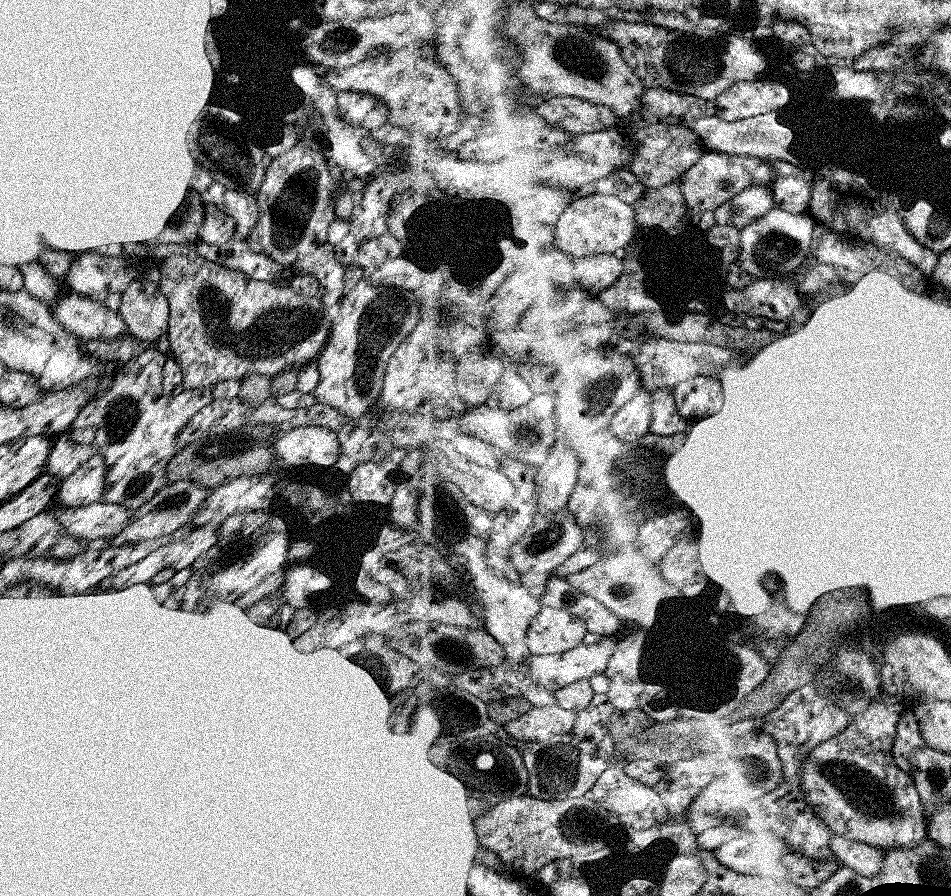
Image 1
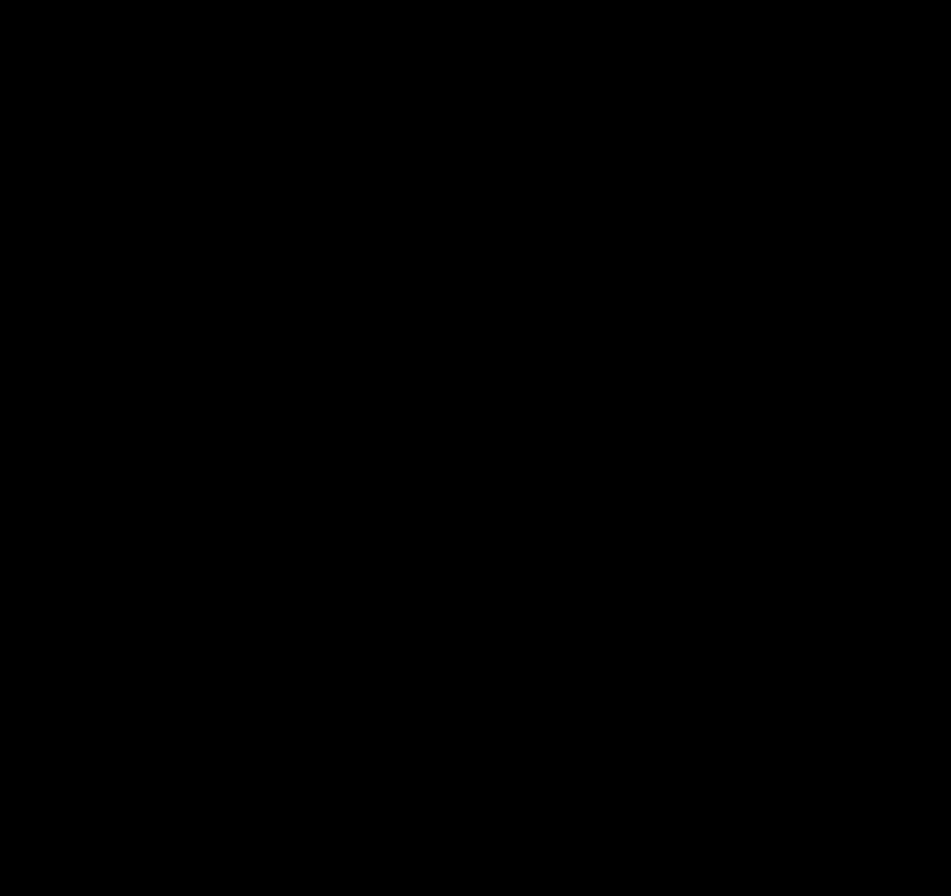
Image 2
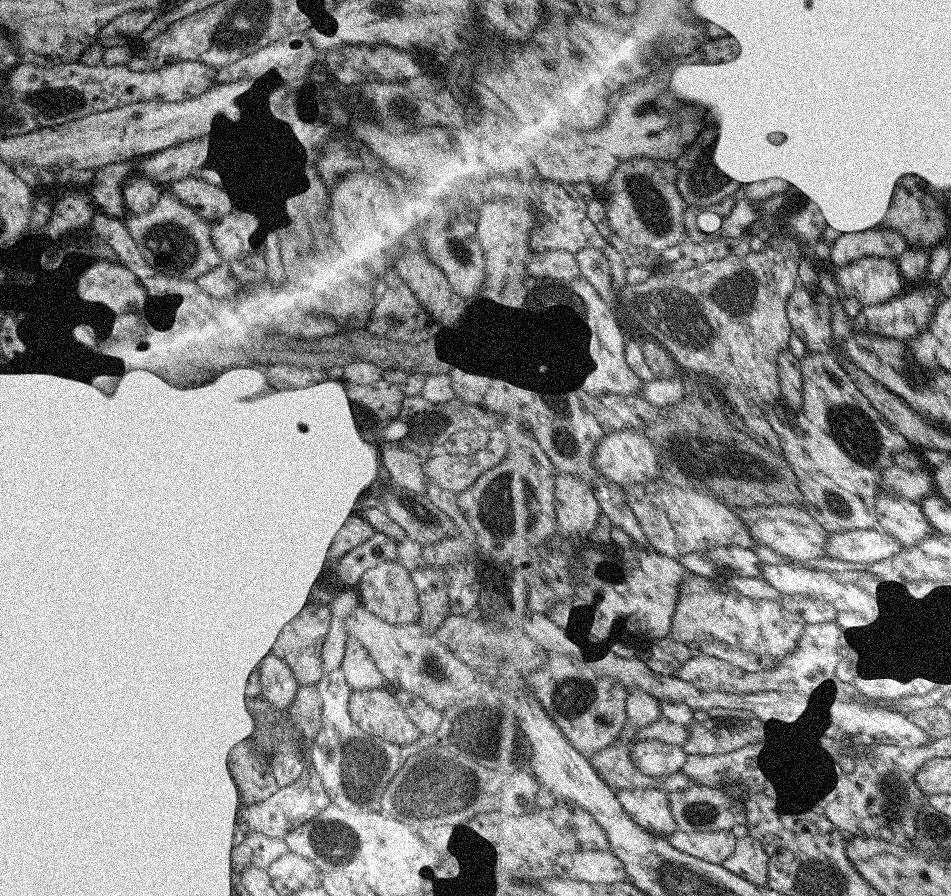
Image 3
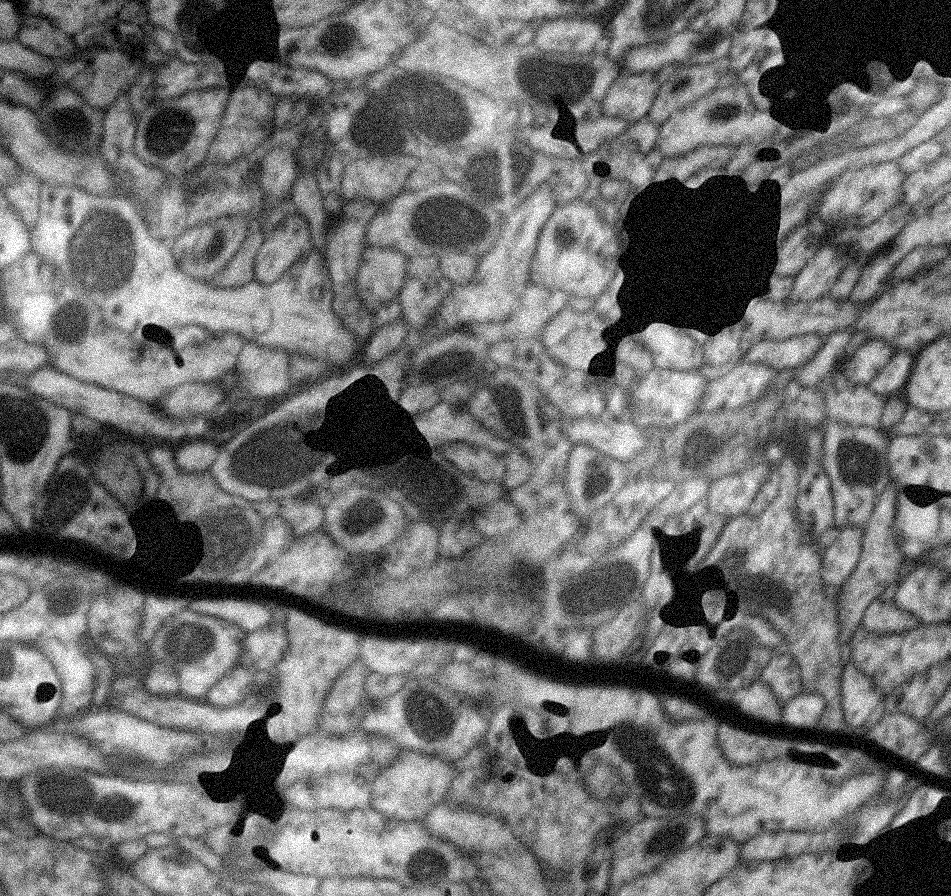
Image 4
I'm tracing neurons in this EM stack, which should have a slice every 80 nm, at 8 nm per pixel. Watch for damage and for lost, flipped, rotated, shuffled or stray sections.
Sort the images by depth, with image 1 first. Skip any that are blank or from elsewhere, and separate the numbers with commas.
1, 3, 4

